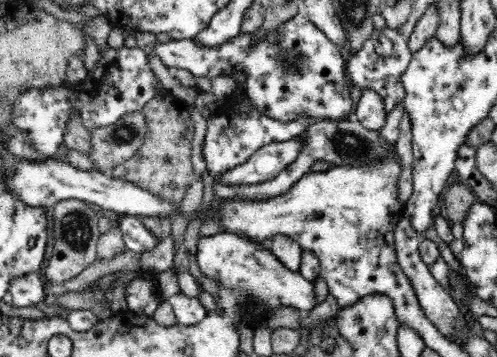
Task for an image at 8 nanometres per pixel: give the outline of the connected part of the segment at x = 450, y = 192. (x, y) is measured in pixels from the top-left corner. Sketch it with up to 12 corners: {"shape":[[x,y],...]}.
{"shape":[[451,184],[440,197],[452,225],[464,223],[471,204],[472,189]]}

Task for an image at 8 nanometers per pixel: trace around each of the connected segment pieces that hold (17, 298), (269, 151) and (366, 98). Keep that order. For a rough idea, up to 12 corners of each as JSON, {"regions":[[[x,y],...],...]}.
{"regions":[[[36,273],[16,278],[3,296],[10,306],[35,305],[45,295]],[[298,139],[272,142],[215,181],[256,184],[302,152]],[[369,88],[356,97],[354,118],[378,131],[386,117],[383,98]]]}

